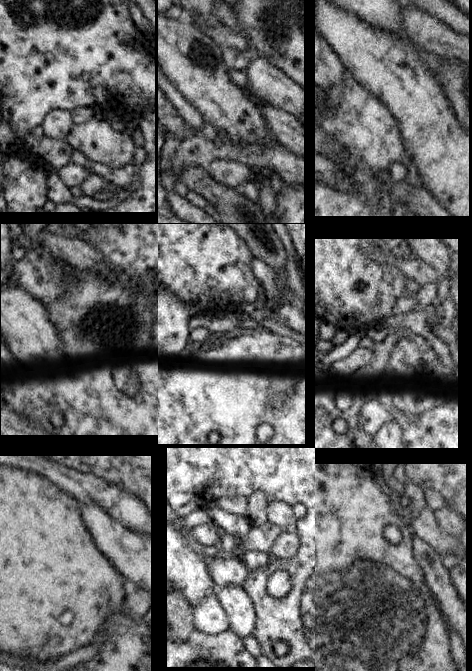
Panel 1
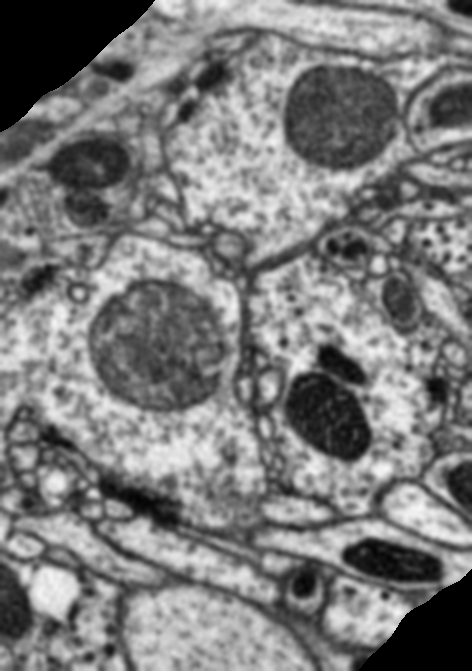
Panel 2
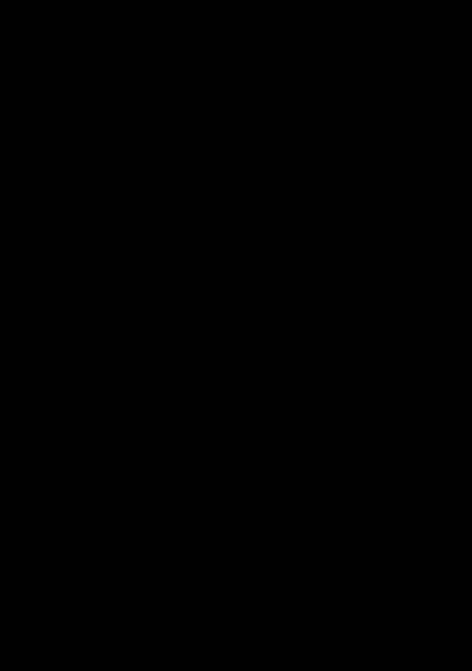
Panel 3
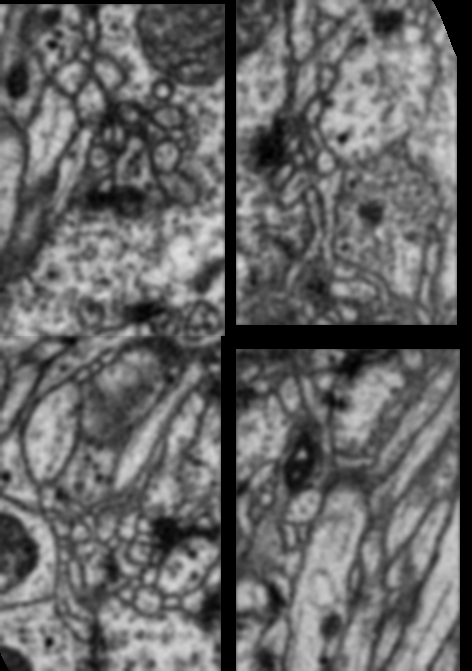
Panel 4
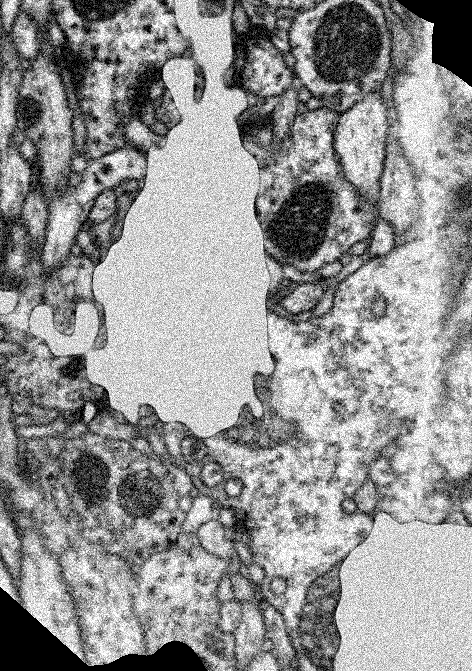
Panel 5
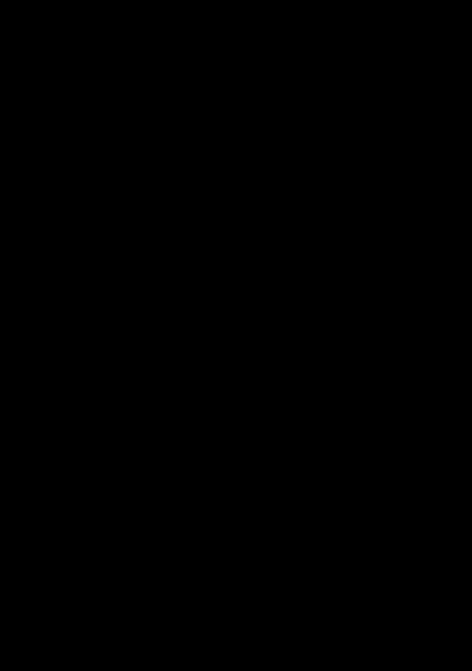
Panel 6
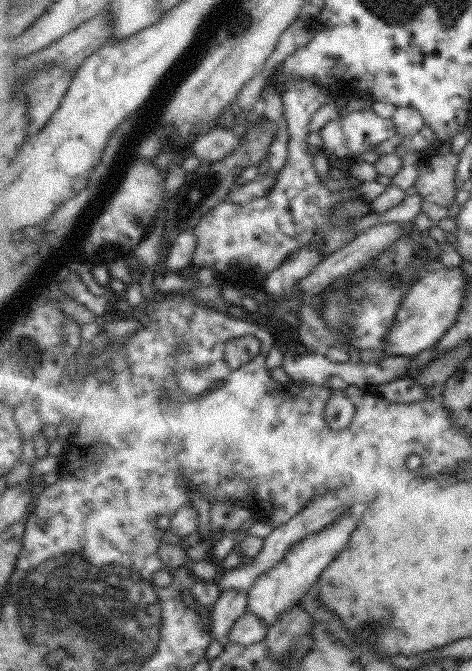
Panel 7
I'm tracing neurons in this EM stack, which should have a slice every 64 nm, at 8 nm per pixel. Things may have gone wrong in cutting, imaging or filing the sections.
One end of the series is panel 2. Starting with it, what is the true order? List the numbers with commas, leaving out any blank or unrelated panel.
2, 5, 1, 7, 4

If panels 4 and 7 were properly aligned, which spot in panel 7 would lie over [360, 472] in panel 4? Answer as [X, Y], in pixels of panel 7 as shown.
[148, 150]

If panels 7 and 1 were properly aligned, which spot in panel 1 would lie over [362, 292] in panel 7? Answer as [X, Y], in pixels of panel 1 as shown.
[101, 314]

